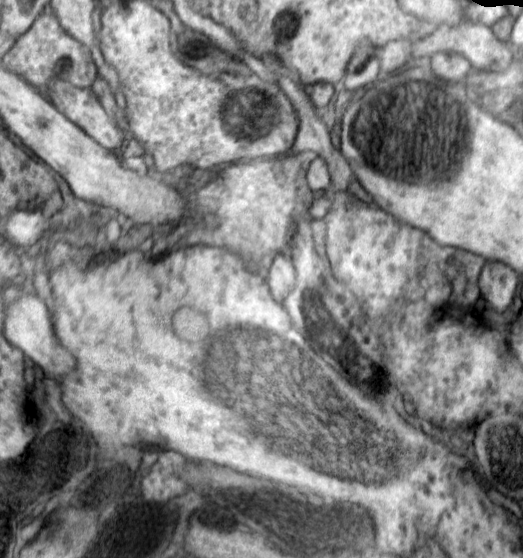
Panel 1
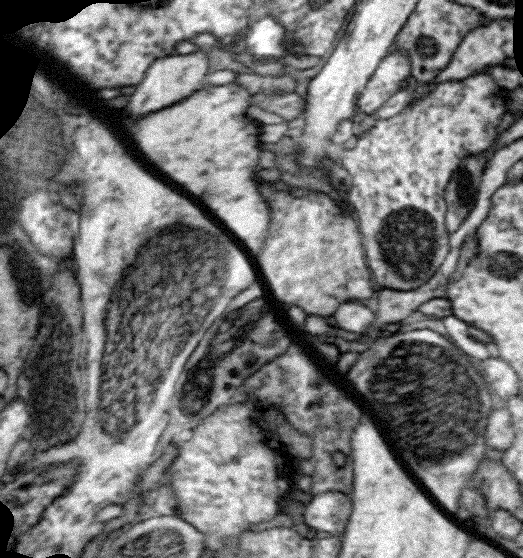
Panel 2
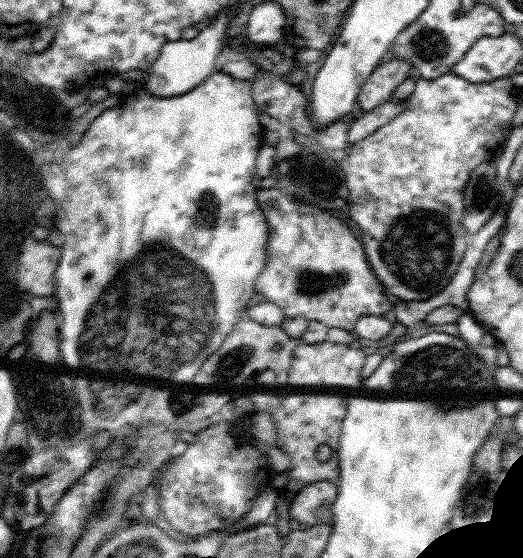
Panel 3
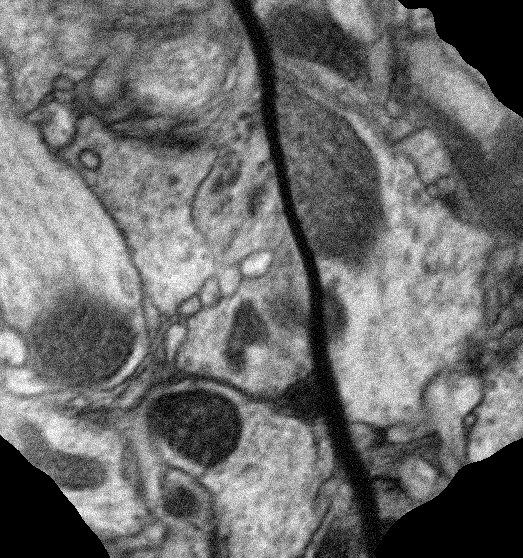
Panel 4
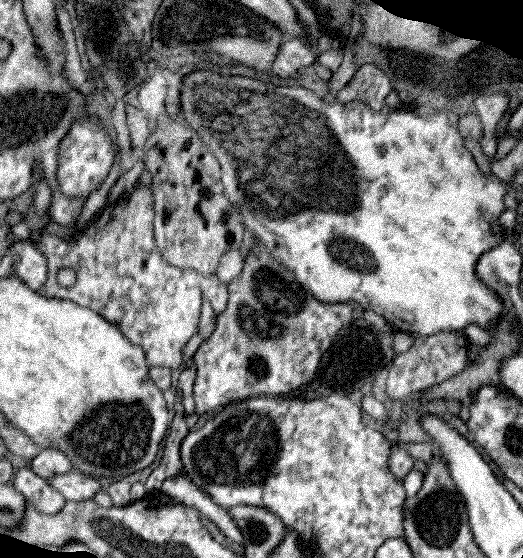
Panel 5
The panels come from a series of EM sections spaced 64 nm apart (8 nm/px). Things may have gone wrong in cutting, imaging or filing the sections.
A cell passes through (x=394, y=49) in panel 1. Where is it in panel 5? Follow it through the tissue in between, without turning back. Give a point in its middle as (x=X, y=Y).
(x=74, y=486)

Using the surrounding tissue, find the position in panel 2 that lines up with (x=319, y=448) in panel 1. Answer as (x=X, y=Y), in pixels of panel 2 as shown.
(x=123, y=356)

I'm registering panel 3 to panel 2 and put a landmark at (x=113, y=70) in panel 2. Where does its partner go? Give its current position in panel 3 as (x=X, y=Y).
(x=126, y=59)

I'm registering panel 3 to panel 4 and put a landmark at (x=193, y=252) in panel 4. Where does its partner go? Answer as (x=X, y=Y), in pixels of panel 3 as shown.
(x=303, y=368)

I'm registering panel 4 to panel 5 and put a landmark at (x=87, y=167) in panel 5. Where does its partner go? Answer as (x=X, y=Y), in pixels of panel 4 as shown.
(x=176, y=90)

